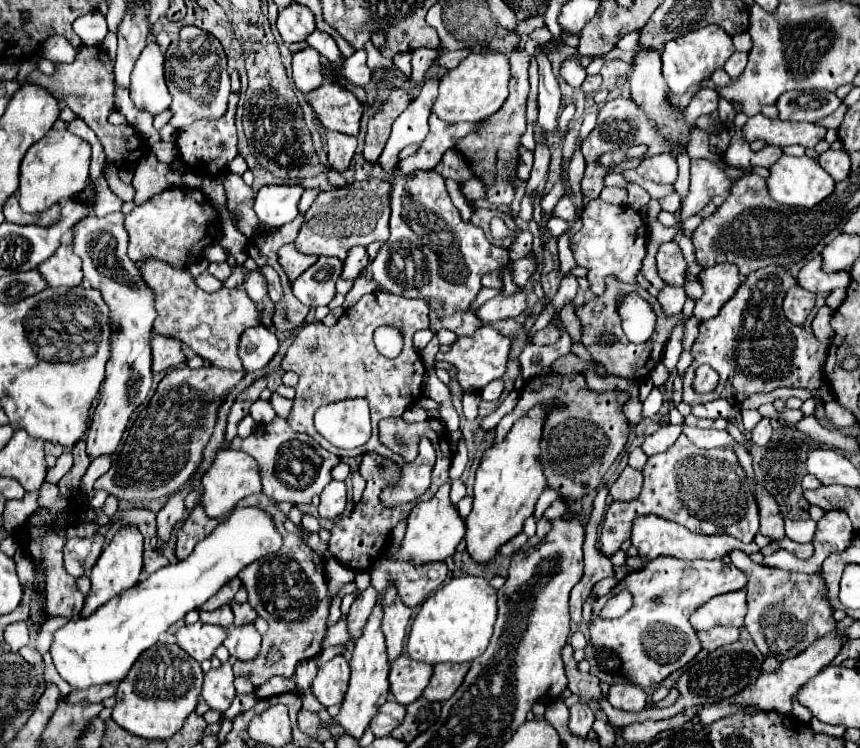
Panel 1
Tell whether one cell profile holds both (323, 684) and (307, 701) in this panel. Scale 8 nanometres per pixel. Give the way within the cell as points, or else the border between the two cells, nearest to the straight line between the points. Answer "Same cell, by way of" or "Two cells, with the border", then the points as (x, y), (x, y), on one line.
Two cells, with the border (311, 689), (312, 694), (316, 696), (316, 698), (327, 708)

